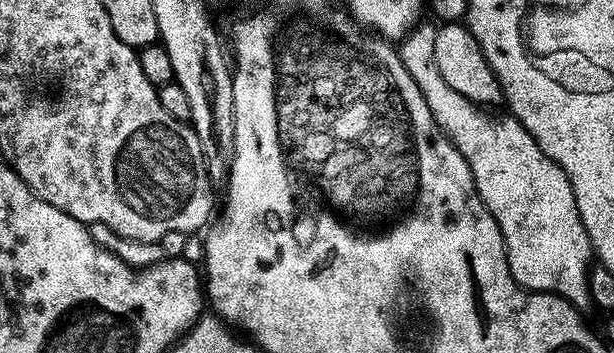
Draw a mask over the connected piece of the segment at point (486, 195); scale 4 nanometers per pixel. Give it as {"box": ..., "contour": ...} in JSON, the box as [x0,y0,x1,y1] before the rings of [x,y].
{"box":[398,25,593,308],"contour":[[[420,25],[398,44],[399,60],[405,65],[409,77],[421,89],[425,101],[429,105],[435,124],[447,134],[447,139],[465,157],[469,169],[473,173],[473,181],[481,201],[489,209],[493,221],[501,229],[503,244],[507,250],[507,264],[515,282],[524,291],[542,291],[548,295],[560,295],[569,300],[574,307],[590,308],[591,285],[589,272],[593,266],[593,248],[591,238],[581,221],[581,213],[577,209],[577,197],[573,193],[573,185],[569,185],[569,177],[546,153],[539,148],[518,119],[490,119],[484,108],[478,103],[470,103],[457,89],[449,86],[449,81],[441,77],[441,69],[437,69],[436,28]]]}

